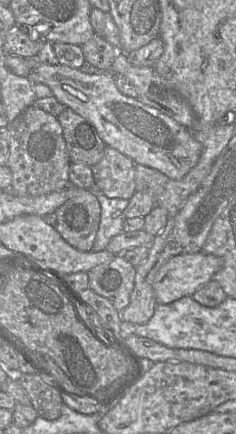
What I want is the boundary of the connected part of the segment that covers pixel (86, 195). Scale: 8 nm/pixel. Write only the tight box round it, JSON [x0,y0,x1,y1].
[44,184,101,251]

